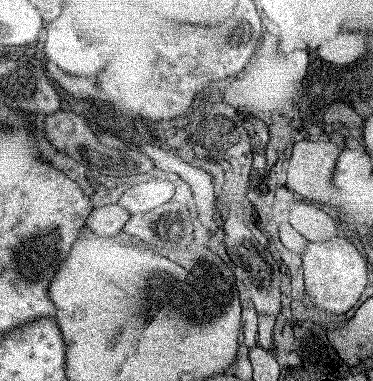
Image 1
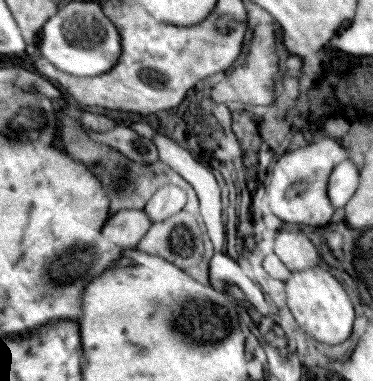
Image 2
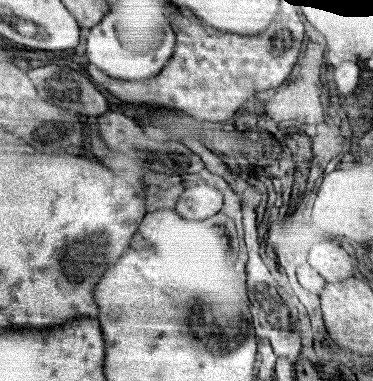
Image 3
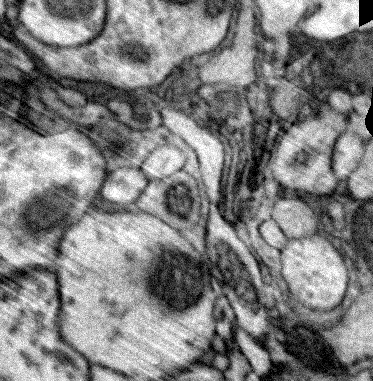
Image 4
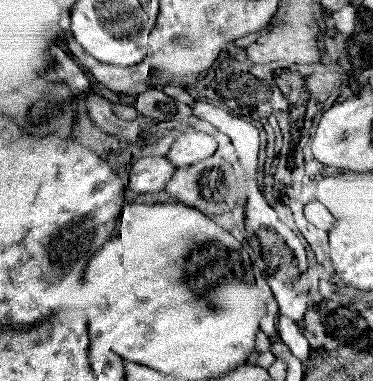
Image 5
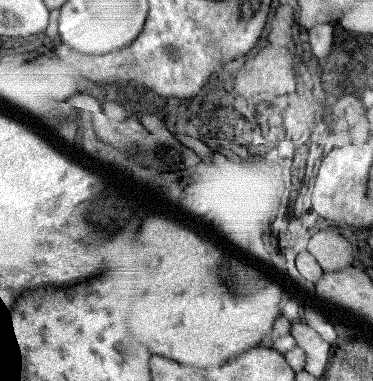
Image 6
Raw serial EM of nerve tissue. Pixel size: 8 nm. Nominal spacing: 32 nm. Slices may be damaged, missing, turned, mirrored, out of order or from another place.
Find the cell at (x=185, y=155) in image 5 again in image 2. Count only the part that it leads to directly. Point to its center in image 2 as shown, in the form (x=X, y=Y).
(x=169, y=200)

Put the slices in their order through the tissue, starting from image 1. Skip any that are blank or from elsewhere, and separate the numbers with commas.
1, 3, 6, 5, 4, 2

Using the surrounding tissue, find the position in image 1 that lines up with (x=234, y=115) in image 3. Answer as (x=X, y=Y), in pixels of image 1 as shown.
(x=191, y=106)

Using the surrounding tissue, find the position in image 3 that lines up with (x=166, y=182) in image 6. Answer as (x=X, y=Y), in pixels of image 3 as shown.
(x=173, y=183)

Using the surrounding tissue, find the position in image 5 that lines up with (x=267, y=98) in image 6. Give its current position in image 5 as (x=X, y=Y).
(x=284, y=65)

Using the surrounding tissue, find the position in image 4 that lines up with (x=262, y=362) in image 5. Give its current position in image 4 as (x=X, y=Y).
(x=216, y=364)

